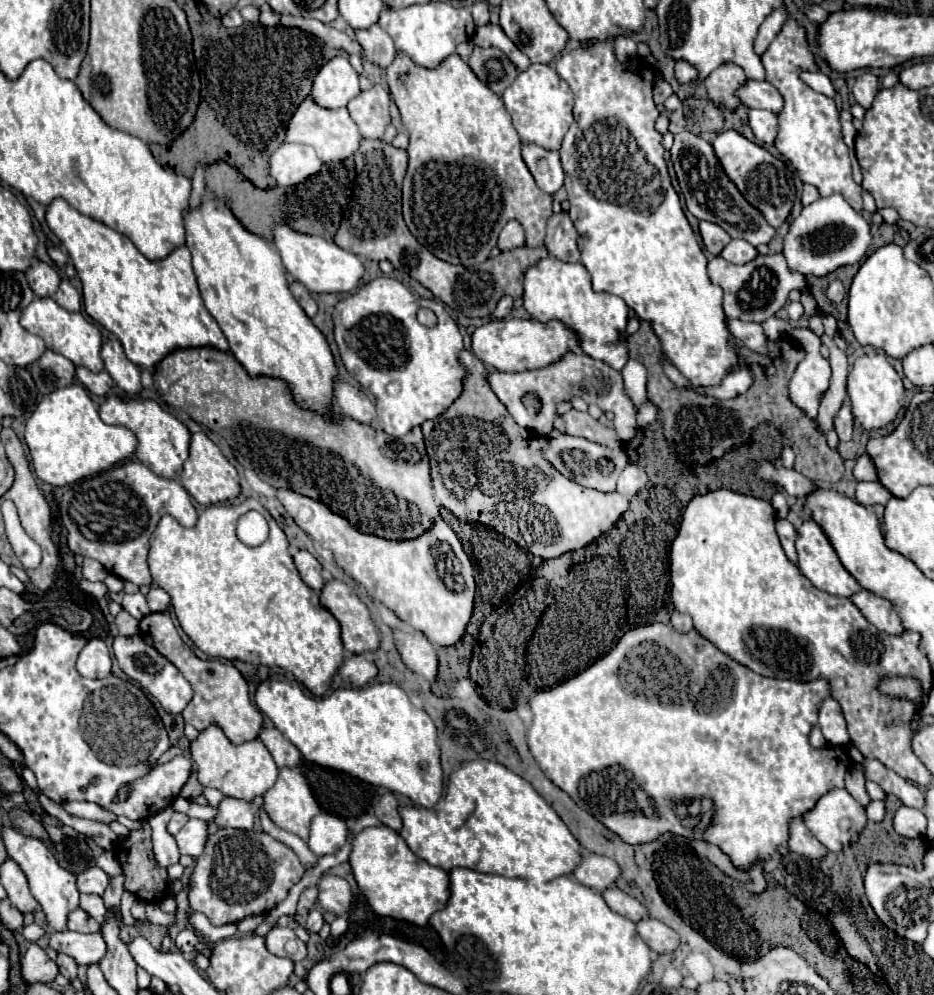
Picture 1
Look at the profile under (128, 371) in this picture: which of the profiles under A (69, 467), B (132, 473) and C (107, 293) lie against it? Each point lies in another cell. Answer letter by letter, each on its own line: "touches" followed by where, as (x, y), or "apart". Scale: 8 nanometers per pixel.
A: apart
B: apart
C: touches (125, 352)

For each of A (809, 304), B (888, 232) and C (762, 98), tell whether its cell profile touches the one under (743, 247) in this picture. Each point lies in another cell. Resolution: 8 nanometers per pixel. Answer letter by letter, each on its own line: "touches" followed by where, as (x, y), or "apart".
A: apart
B: apart
C: apart

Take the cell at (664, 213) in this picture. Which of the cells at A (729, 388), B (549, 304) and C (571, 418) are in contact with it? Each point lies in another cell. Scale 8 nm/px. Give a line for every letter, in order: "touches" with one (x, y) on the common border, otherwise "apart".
A: touches (714, 385)
B: touches (600, 291)
C: apart

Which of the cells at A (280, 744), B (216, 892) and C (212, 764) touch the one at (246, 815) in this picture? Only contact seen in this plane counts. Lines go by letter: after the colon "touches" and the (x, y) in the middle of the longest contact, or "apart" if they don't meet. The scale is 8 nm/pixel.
A: apart
B: touches (236, 828)
C: touches (238, 798)

